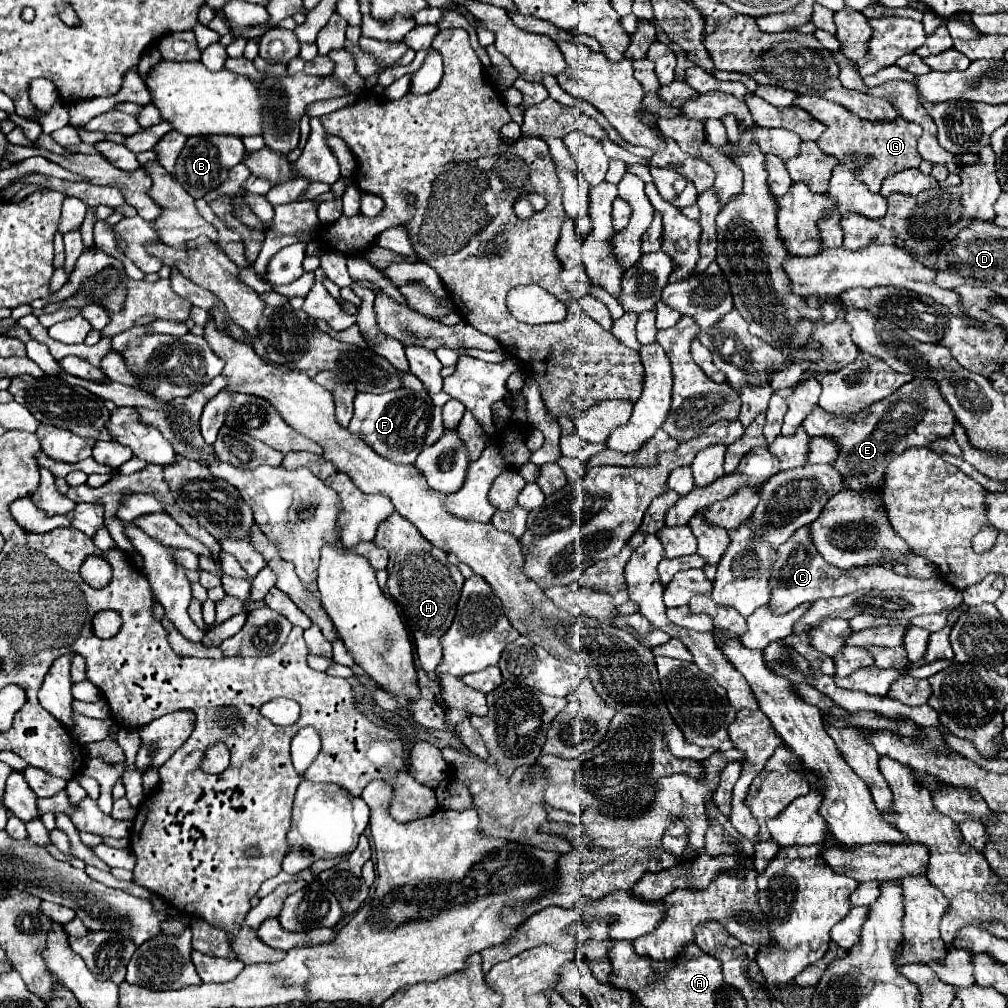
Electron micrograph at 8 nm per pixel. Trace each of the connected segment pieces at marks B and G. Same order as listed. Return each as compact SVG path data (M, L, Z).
M198 135L188 137L180 157L176 159L174 167L174 179L194 197L204 197L208 191L218 187L222 181L228 179L228 169L232 169L236 163L242 161L246 149L240 137L236 135Z
M798 95L794 101L798 107L804 107L814 119L818 119L820 123L826 125L826 131L816 141L816 145L822 151L826 151L828 155L836 155L840 159L840 163L844 163L844 157L850 153L872 155L872 159L866 161L864 169L858 171L858 177L870 187L870 191L880 191L880 185L886 177L896 175L904 169L918 167L922 163L917 151L918 137L922 134L922 128L915 122L908 121L904 117L896 117L896 119L888 119L888 121L860 119L858 115L844 109L840 103L826 101L820 97Z

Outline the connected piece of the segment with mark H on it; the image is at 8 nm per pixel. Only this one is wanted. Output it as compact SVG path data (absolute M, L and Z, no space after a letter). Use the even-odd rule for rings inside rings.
M392 513L388 519L384 519L378 527L378 533L374 537L374 545L382 545L388 555L388 595L398 603L404 625L410 627L414 635L414 645L418 659L422 663L422 669L428 673L430 679L438 681L436 667L442 659L442 647L440 647L440 635L448 631L454 613L456 603L460 599L460 591L464 585L464 577L458 571L458 567L450 565L444 551L436 549L432 543L422 539L418 531L414 531L414 525L408 523L400 513Z

